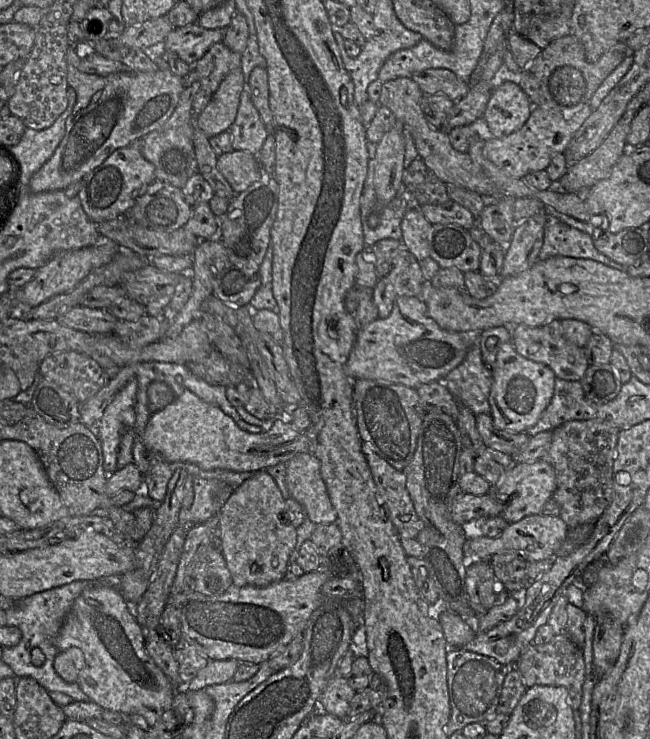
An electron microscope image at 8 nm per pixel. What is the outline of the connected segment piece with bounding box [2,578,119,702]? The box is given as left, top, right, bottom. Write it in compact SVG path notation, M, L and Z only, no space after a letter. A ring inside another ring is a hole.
M119 578L74 581L60 587L32 594L17 601L11 608L5 610L6 624L19 628L22 633L21 640L16 646L2 648L2 661L10 666L14 672L14 677L31 677L48 692L61 692L69 695L76 701L91 701L77 682L68 683L64 681L56 673L53 663L55 656L59 652L55 640L74 600L83 591L98 585L112 585L119 589ZM35 648L39 648L45 657L43 664L40 666L34 665L31 661L31 653Z

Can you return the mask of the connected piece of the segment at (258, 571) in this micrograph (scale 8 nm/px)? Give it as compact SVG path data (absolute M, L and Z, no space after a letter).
M257 471L255 472L249 479L244 481L238 488L236 488L232 494L229 496L223 507L220 509L218 513L218 543L219 549L225 559L225 563L227 569L229 570L232 583L235 586L256 586L256 587L265 587L274 582L277 582L284 578L289 556L295 546L296 542L296 528L291 523L290 513L287 509L285 500L283 499L281 492L276 485L274 479L265 471Z

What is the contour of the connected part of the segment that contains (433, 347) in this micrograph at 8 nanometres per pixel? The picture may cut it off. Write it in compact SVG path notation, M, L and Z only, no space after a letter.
M401 296L394 302L391 314L387 318L377 318L362 329L358 329L353 348L344 370L351 380L369 379L403 385L416 389L420 385L442 381L466 357L472 345L472 334L443 330L429 316L421 297Z

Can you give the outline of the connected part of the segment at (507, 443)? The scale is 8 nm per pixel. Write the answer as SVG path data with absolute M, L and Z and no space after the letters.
M475 415L476 427L486 447L503 452L508 455L516 455L529 441L526 433L513 434L498 429L490 415Z

